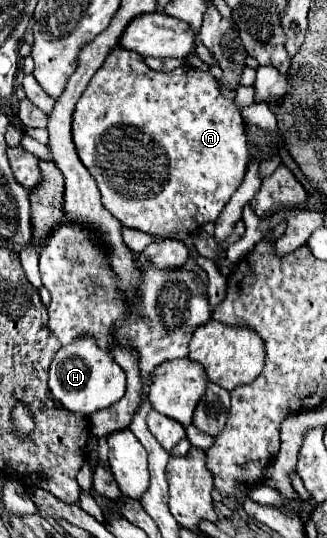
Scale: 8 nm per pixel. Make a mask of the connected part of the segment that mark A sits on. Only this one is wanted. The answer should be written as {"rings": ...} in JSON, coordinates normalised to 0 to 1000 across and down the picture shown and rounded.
{"rings":[[[358,87],[352,95],[339,95],[339,102],[315,117],[315,125],[278,143],[266,165],[242,180],[242,188],[229,195],[229,206],[223,206],[217,251],[223,251],[229,277],[235,277],[235,288],[242,288],[248,303],[266,310],[266,318],[297,336],[297,348],[309,355],[315,385],[346,403],[358,403],[382,422],[425,426],[425,429],[468,433],[468,437],[523,437],[535,429],[596,433],[627,414],[657,414],[676,388],[706,370],[706,359],[719,359],[719,351],[737,344],[737,336],[749,329],[749,314],[755,314],[755,296],[761,296],[743,217],[737,217],[731,203],[713,195],[713,188],[700,188],[676,177],[670,154],[664,154],[657,143],[645,143],[633,132],[615,132],[615,128],[596,128],[596,125],[566,125],[566,121],[541,125],[529,132],[511,132],[511,136],[486,136],[486,132],[450,128],[450,121],[443,121],[443,113],[425,99],[388,95],[376,87]]]}

